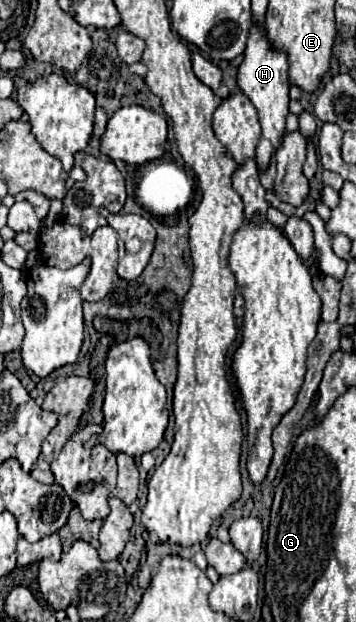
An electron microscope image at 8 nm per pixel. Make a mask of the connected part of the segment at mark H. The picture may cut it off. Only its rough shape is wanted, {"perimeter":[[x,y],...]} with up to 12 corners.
{"perimeter":[[251,27],[237,85],[259,111],[257,169],[285,137],[287,55]]}

